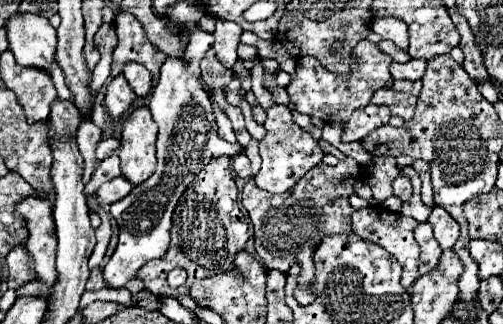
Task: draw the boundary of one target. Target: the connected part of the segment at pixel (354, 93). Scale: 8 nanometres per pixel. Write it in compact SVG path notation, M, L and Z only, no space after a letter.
M362 40L352 50L352 62L350 62L350 76L344 78L342 74L332 74L326 70L318 58L314 56L302 56L296 62L296 78L288 84L286 92L290 96L290 102L296 106L300 114L322 118L324 122L346 122L354 108L366 106L372 98L372 92L378 88L388 86L390 82L390 64L392 60L372 42Z

